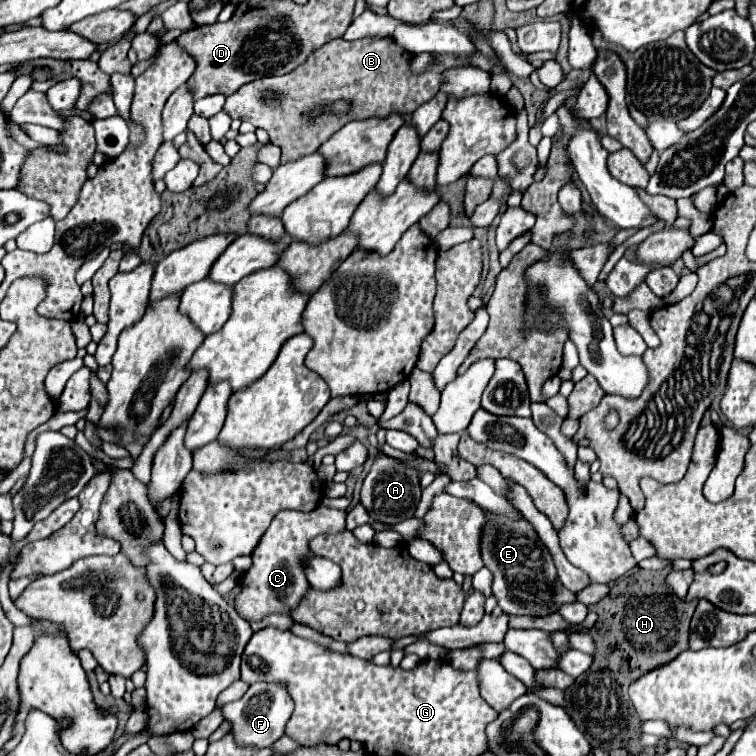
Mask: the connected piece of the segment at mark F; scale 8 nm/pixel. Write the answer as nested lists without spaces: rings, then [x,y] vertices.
[[[254,683],[238,701],[224,705],[224,719],[234,723],[232,733],[236,737],[236,743],[270,747],[276,739],[284,735],[284,727],[292,711],[294,711],[294,703],[284,683]]]

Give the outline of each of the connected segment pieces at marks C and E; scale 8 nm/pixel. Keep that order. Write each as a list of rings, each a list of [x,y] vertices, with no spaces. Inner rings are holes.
[[[318,505],[316,509],[304,511],[280,511],[268,531],[262,535],[256,551],[252,551],[252,567],[240,579],[240,591],[234,599],[234,609],[246,621],[262,621],[272,613],[292,615],[302,603],[304,595],[312,589],[306,579],[306,561],[320,557],[310,549],[310,541],[316,535],[342,533],[346,531],[346,511]]]
[[[494,515],[484,527],[482,535],[482,559],[484,565],[494,573],[492,591],[504,613],[514,615],[548,615],[554,613],[562,603],[574,601],[574,593],[564,589],[556,577],[556,567],[548,549],[538,539],[532,525],[524,521],[510,521]]]

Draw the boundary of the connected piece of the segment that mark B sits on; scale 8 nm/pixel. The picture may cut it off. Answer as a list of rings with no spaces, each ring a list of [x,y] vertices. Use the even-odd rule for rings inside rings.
[[[364,37],[358,41],[346,41],[346,39],[332,39],[326,45],[322,45],[320,49],[316,49],[308,61],[304,65],[300,65],[298,69],[294,69],[292,73],[286,73],[282,77],[268,77],[268,79],[256,79],[252,83],[246,83],[244,87],[240,87],[240,91],[232,93],[230,97],[226,97],[224,103],[224,111],[232,117],[232,119],[242,119],[242,121],[250,121],[256,127],[262,127],[268,131],[272,143],[282,147],[282,159],[280,163],[286,161],[294,161],[300,159],[308,153],[314,153],[332,133],[336,133],[336,129],[340,129],[342,125],[346,125],[352,119],[370,119],[370,117],[388,117],[392,113],[414,113],[422,103],[430,101],[436,93],[438,87],[442,83],[442,71],[454,65],[468,65],[468,63],[460,63],[458,59],[454,59],[452,55],[438,55],[438,65],[428,69],[422,75],[414,75],[410,71],[410,59],[412,55],[404,49],[400,49],[392,37]],[[334,99],[350,99],[354,103],[352,111],[348,115],[320,115],[314,123],[304,123],[304,113],[314,105],[314,103],[322,103],[322,101],[334,101]]]

